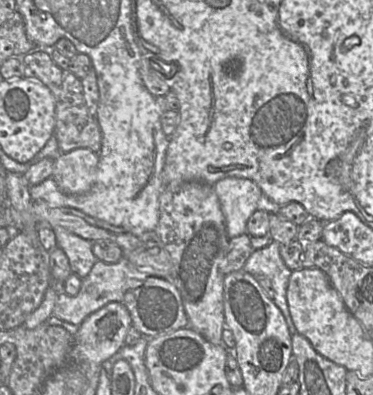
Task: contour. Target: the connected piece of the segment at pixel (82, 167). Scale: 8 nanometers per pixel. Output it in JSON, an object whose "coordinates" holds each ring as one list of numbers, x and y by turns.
{"coordinates":[[86,148,74,149,55,160,53,178,64,193,85,194,95,182,98,164,98,153]]}

